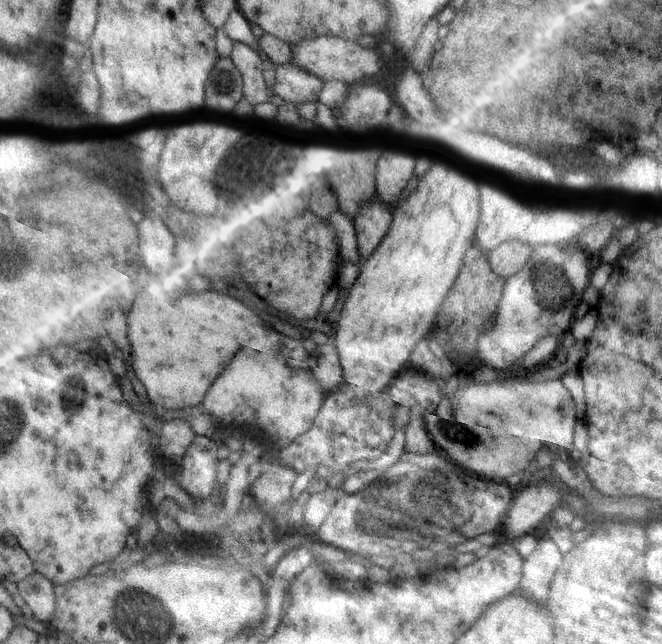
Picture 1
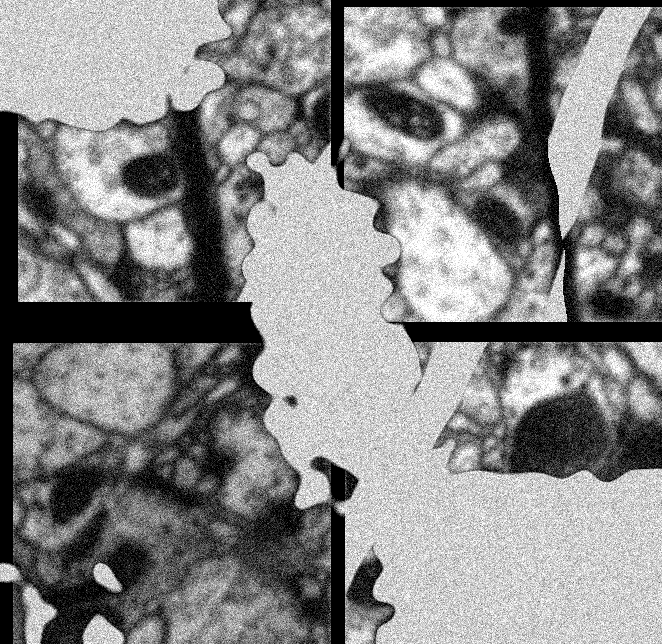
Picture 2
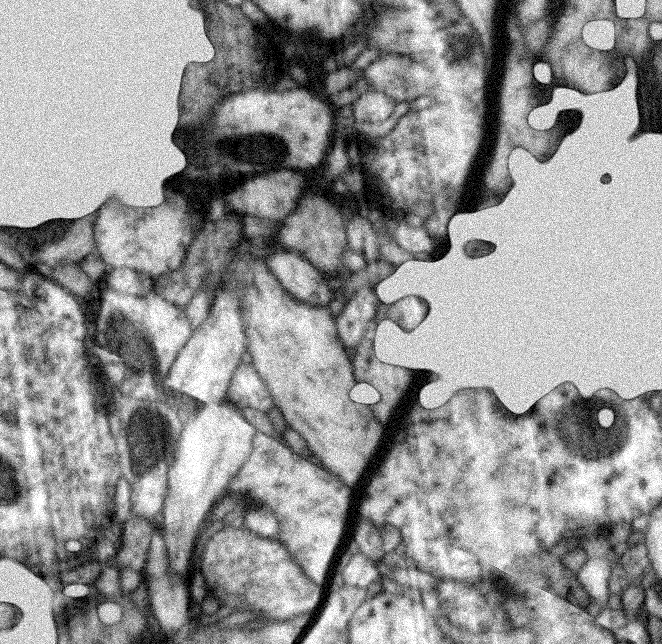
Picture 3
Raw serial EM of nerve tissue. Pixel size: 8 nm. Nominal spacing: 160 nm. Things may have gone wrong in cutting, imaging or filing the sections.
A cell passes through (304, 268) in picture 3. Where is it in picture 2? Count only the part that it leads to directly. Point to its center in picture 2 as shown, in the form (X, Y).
(275, 150)

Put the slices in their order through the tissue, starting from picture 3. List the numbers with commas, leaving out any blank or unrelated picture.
3, 1, 2

